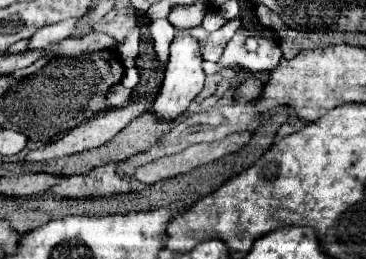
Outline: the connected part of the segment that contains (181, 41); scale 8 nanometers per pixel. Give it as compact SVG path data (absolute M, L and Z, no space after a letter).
M180 35L170 45L170 63L166 67L166 75L160 87L160 93L154 101L152 113L160 117L160 121L174 121L188 113L190 103L202 91L204 85L204 71L202 71L202 57L200 57L200 43L190 35Z

